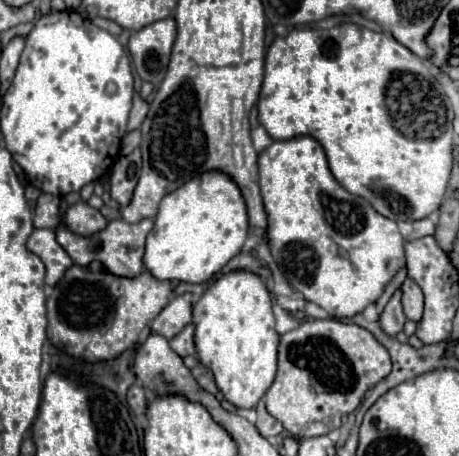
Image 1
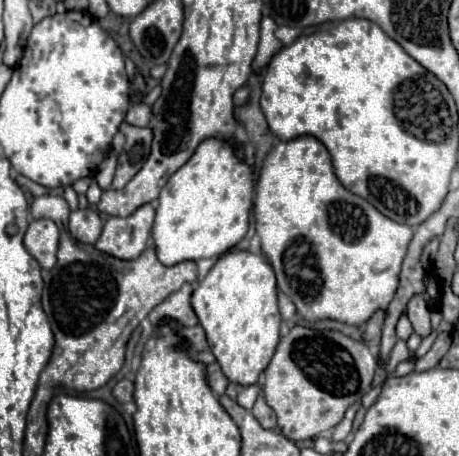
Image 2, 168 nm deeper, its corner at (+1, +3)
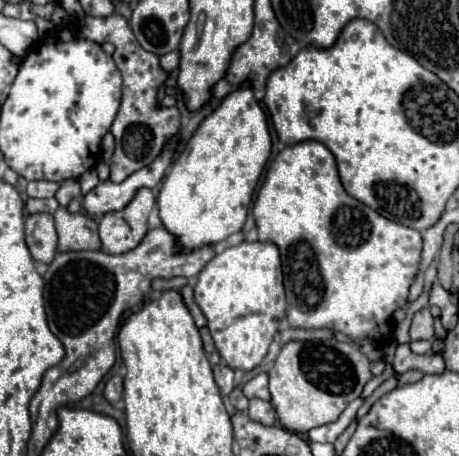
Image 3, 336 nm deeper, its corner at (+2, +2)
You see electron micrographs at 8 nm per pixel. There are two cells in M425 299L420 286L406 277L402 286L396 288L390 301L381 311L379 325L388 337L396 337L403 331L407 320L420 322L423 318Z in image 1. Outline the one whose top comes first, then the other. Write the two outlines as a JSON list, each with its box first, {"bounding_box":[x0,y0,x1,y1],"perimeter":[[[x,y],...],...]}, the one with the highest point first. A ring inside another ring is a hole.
[{"bounding_box":[401,277,425,322],"perimeter":[[[406,277],[402,283],[403,295],[401,304],[407,320],[412,322],[420,322],[423,318],[425,299],[420,286],[416,282]]]},{"bounding_box":[379,287,407,337],"perimeter":[[[402,287],[396,288],[394,295],[390,297],[390,301],[385,304],[383,311],[381,311],[379,325],[388,337],[396,337],[396,334],[403,331],[403,326],[407,322],[401,304],[402,295]]]}]

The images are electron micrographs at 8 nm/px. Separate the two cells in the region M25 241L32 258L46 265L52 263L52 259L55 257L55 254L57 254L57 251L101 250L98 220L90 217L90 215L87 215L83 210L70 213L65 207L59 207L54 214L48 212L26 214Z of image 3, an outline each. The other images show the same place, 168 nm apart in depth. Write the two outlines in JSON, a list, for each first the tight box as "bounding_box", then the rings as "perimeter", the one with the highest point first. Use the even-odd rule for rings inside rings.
[{"bounding_box":[53,207,101,251],"perimeter":[[[59,207],[53,214],[58,235],[57,251],[98,251],[101,250],[99,223],[81,210],[70,213]]]},{"bounding_box":[25,212,58,265],"perimeter":[[[48,212],[26,214],[25,241],[35,261],[46,265],[52,263],[52,259],[57,254],[58,244],[53,214]]]}]

